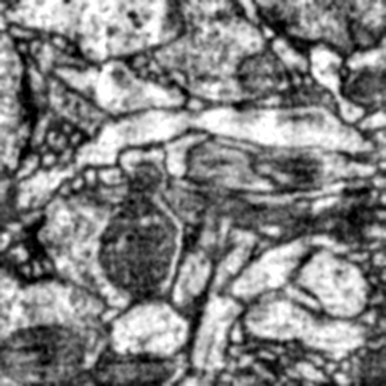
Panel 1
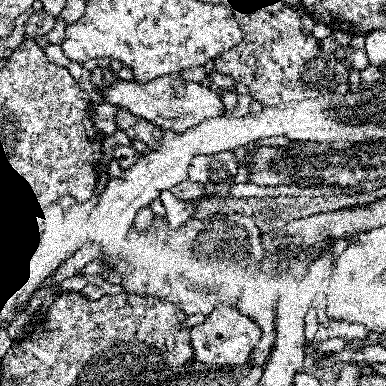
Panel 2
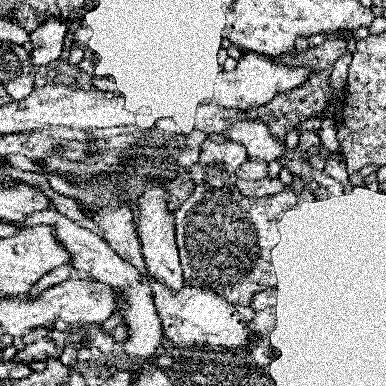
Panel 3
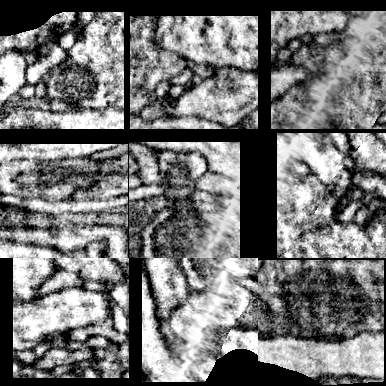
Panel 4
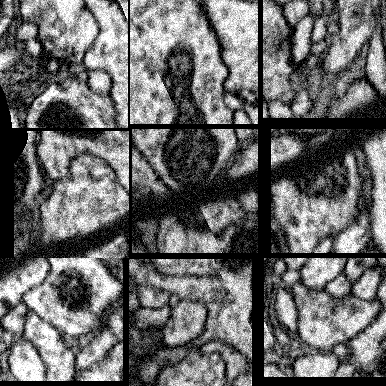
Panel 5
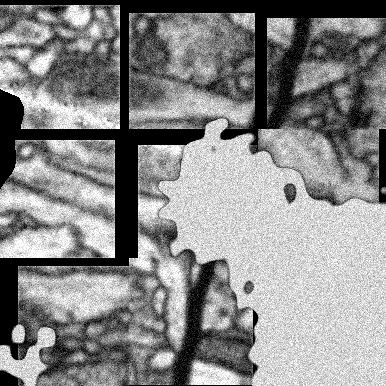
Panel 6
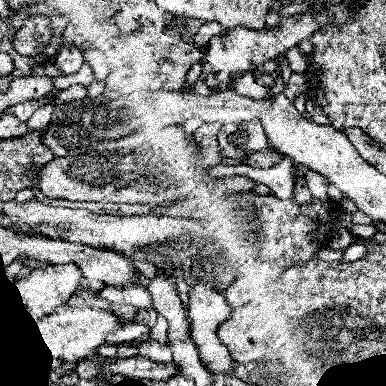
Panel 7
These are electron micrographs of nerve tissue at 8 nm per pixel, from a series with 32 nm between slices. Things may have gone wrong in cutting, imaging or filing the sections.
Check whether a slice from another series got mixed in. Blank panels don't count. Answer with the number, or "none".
5

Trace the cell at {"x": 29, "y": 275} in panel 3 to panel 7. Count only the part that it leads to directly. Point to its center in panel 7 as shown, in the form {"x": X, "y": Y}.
{"x": 43, "y": 291}

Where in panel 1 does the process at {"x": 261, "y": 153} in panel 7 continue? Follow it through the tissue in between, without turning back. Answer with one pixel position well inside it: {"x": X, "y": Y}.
{"x": 111, "y": 176}

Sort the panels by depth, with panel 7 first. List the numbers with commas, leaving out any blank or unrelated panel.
7, 6, 2, 4, 1, 3

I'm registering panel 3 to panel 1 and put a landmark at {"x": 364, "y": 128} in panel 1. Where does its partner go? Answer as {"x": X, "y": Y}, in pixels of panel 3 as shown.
{"x": 3, "y": 103}

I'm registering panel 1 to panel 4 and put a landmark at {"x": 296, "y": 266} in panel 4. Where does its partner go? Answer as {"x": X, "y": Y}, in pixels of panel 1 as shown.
{"x": 70, "y": 322}

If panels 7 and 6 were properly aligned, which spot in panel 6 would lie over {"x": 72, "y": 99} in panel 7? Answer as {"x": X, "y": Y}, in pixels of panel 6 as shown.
{"x": 75, "y": 52}

